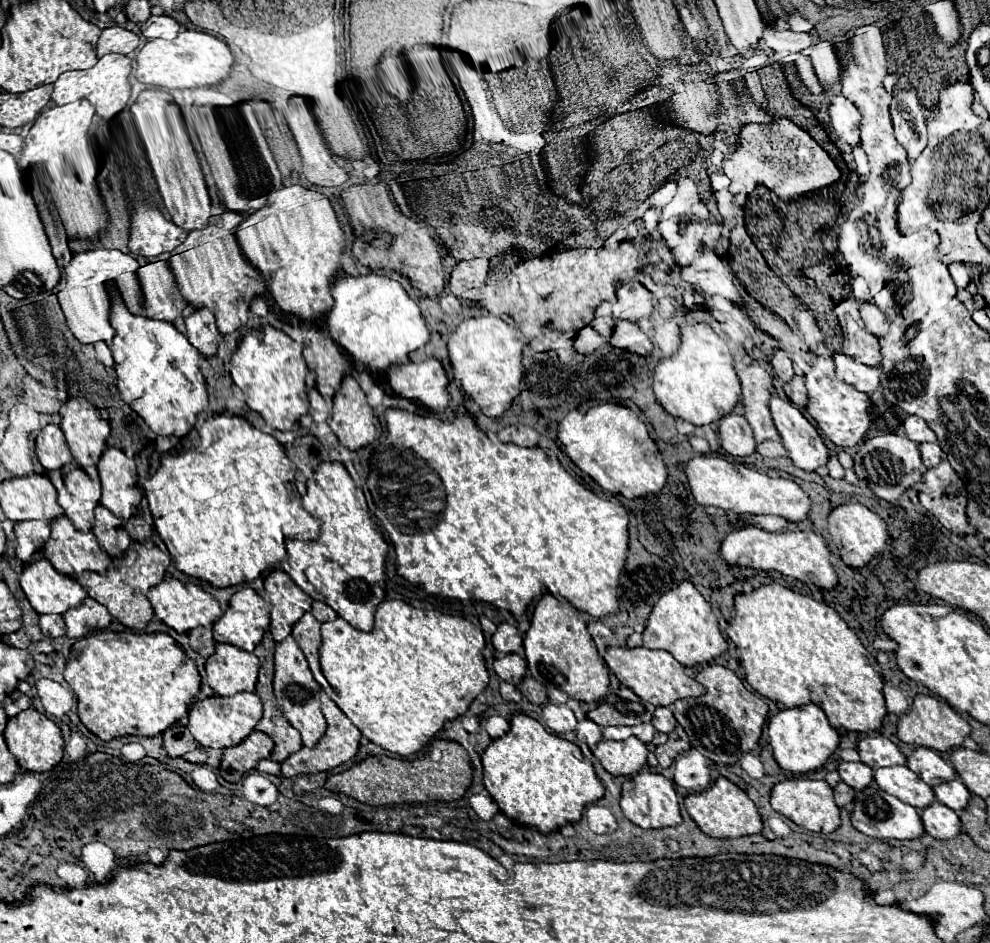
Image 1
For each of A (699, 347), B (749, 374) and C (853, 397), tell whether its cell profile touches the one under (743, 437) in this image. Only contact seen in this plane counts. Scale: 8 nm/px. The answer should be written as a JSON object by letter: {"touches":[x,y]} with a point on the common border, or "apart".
{"A":{"touches":[724,415]},"B":{"touches":[750,426]},"C":"apart"}

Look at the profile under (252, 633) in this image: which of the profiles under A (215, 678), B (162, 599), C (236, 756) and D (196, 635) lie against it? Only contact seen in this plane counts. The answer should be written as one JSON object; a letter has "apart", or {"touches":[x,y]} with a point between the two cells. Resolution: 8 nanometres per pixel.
{"A":{"touches":[237,646]},"B":{"touches":[217,618]},"C":"apart","D":{"touches":[212,635]}}

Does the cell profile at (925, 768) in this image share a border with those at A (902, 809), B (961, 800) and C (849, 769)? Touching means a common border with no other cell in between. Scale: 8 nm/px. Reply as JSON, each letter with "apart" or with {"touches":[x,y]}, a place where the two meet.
{"A":"apart","B":{"touches":[944,781]},"C":"apart"}

